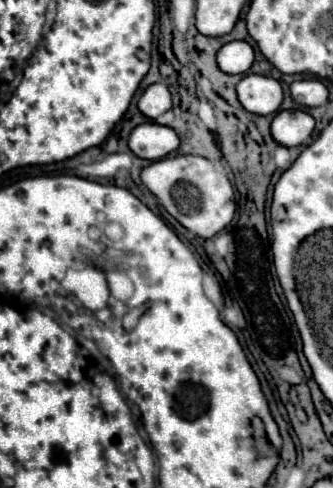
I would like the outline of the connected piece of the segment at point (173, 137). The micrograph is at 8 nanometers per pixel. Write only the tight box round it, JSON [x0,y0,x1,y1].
[129,122,179,160]

